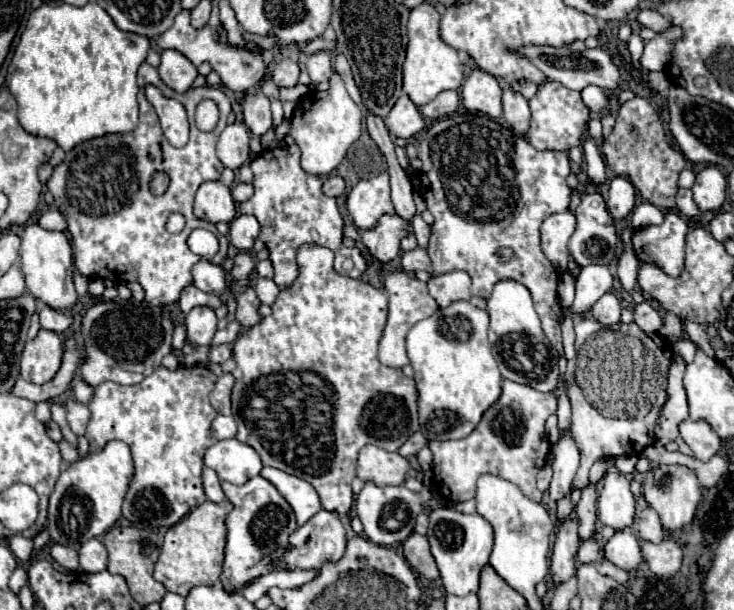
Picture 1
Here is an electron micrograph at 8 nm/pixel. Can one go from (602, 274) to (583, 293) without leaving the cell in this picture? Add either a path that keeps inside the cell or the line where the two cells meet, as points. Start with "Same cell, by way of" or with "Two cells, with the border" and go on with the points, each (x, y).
Same cell, by way of (588, 277)

